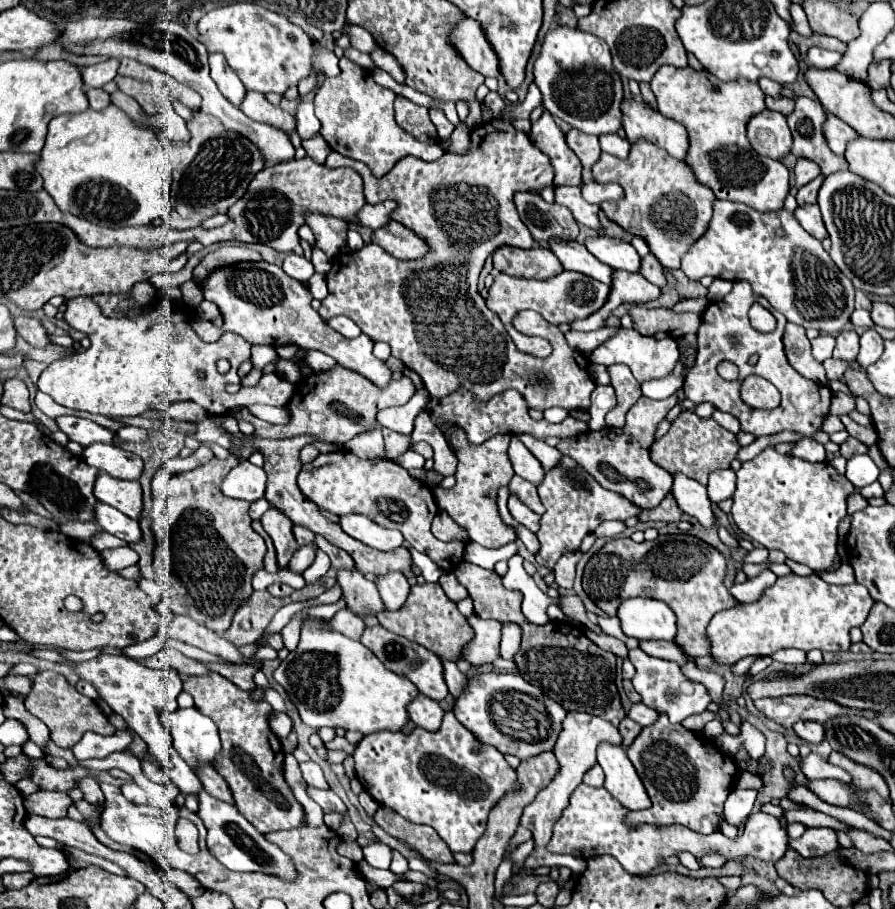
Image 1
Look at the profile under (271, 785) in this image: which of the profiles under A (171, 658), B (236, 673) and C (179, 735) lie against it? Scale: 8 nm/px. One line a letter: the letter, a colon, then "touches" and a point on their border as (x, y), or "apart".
A: touches (201, 675)
B: touches (232, 681)
C: touches (217, 730)

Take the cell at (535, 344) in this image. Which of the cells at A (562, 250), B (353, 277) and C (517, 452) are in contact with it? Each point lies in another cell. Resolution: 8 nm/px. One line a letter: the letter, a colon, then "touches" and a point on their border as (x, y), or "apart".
A: touches (588, 276)
B: touches (511, 336)
C: apart

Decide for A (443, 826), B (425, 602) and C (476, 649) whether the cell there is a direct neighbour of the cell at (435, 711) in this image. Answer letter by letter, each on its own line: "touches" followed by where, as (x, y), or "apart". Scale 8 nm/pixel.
A: touches (430, 730)
B: apart
C: apart

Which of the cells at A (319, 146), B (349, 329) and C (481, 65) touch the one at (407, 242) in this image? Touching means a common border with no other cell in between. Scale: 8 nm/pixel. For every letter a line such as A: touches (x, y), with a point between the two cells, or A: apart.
A: apart
B: apart
C: apart

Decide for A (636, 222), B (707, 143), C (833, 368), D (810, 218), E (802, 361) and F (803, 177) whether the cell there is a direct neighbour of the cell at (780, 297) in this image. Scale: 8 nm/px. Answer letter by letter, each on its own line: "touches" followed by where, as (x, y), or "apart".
A: touches (701, 235)
B: touches (749, 206)
C: apart
D: touches (803, 227)
E: touches (798, 325)
F: apart

